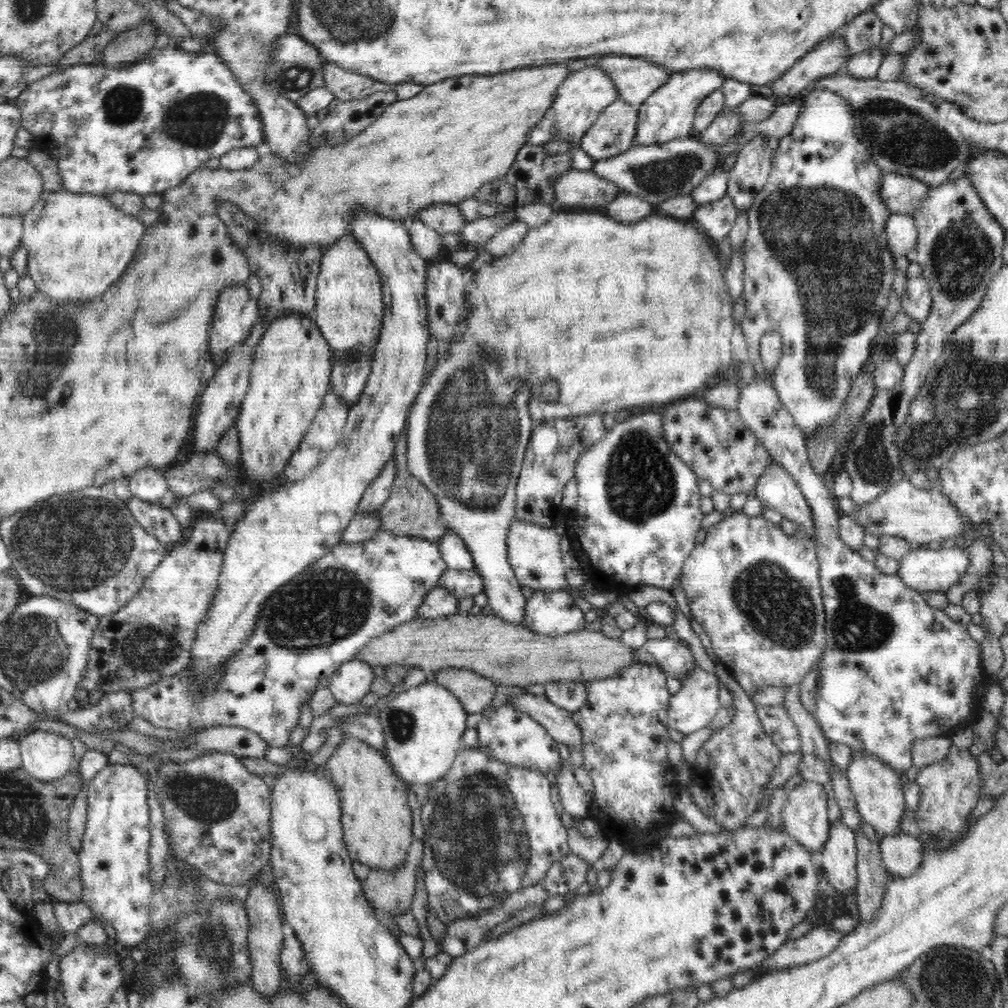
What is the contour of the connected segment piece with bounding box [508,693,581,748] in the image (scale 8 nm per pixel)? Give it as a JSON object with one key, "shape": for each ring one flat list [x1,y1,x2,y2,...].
{"shape":[[531,693,510,696,508,704,520,709,524,714,531,716,536,722,539,722,558,743,564,743,568,748,573,745,581,747,581,732,571,719,571,713,566,709,555,706,545,696,535,696]]}

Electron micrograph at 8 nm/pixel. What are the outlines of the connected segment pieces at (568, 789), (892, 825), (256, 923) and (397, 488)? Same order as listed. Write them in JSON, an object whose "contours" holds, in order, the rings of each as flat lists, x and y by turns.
{"contours":[[[562,763,562,770,556,776,559,792,563,804,563,810,570,816,586,817,592,805,591,795,580,787,573,774,572,766]],[[853,751,852,762,845,771,854,798,856,808,862,820,869,824,878,835,893,835,900,830,900,819,904,814,904,792,902,780,888,764,876,756,867,756,862,751]],[[251,884,250,894,244,903,245,911,248,919,248,934,246,955,250,959,252,986,260,995,271,997,277,992,283,990,280,985,282,974,280,973,280,949,282,948,284,939,287,936,288,928,285,920,280,918,280,908,278,902,274,899,273,890,269,886,261,884]],[[402,466,402,470,396,473,394,487,389,497,372,516,379,519,381,530,389,531,394,535,422,537,436,542,438,538,444,538,450,532,447,524,441,520,436,497,410,471,408,472,406,466]]]}

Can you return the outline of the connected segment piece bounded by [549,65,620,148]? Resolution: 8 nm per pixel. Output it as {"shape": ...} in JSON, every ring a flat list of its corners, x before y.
{"shape":[[591,65,571,72,560,84,549,109,549,114,554,115,554,125,556,125,554,128,556,136,552,138,552,141,559,138,566,139,561,141,569,142,573,148,580,147,584,133,596,122,600,113,618,99,620,99,620,93,612,77,606,75,602,67]]}

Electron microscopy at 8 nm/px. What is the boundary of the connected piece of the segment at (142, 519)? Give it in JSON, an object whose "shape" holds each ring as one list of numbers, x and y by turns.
{"shape":[[133,496,125,505,137,522,166,549,170,550,184,538,185,529,182,524,174,517,172,511,162,507,162,504,156,505]]}

